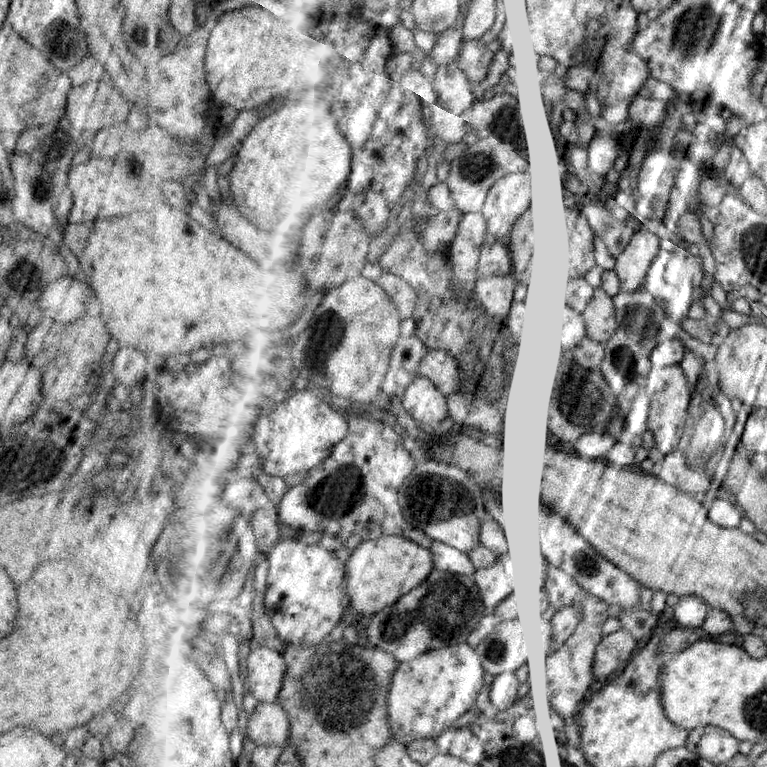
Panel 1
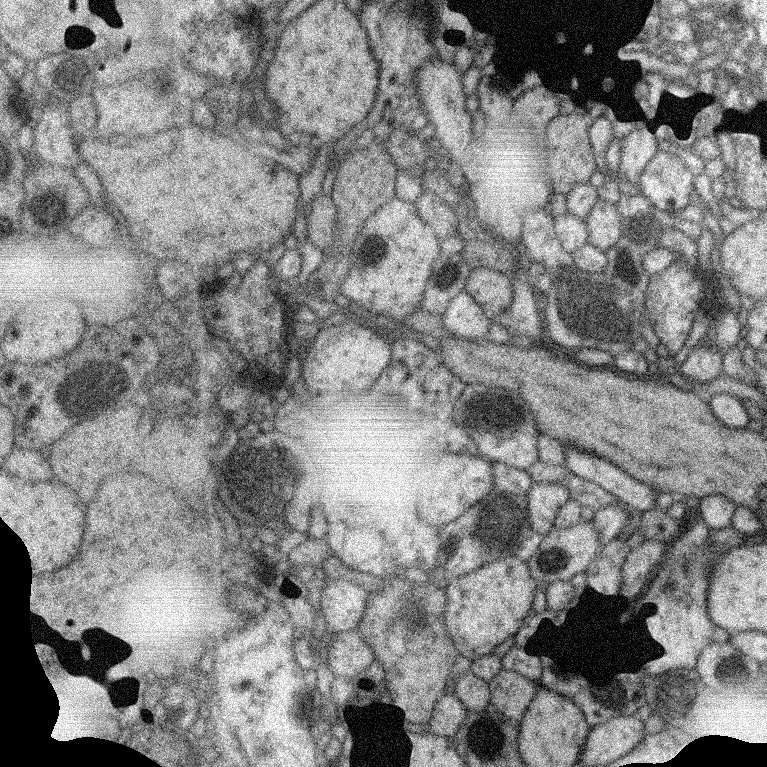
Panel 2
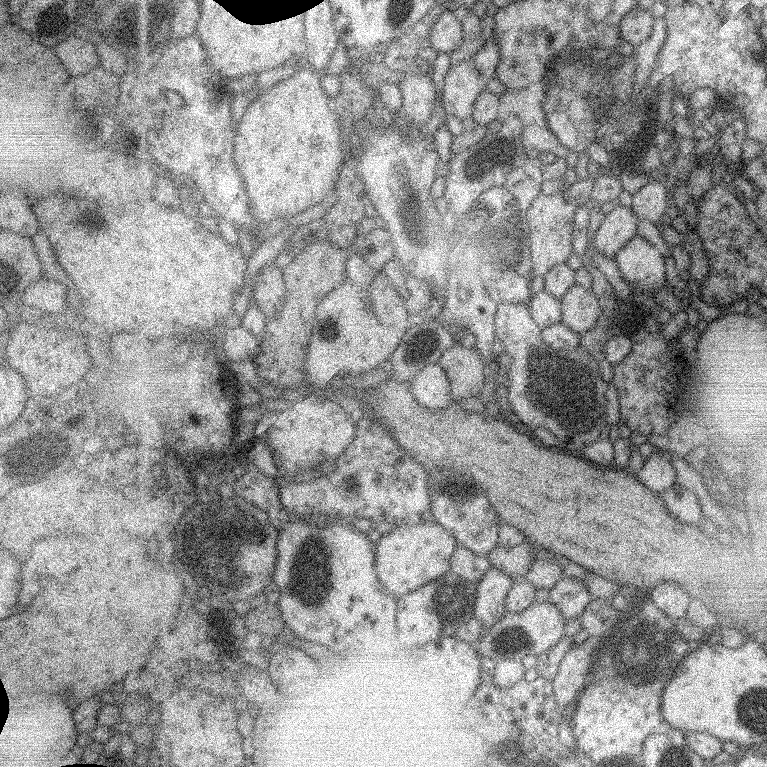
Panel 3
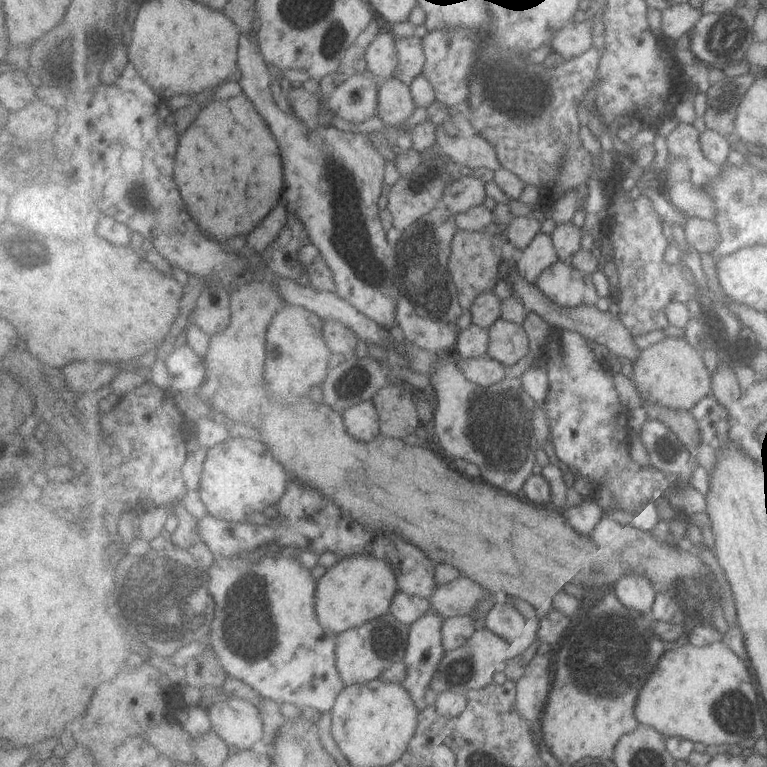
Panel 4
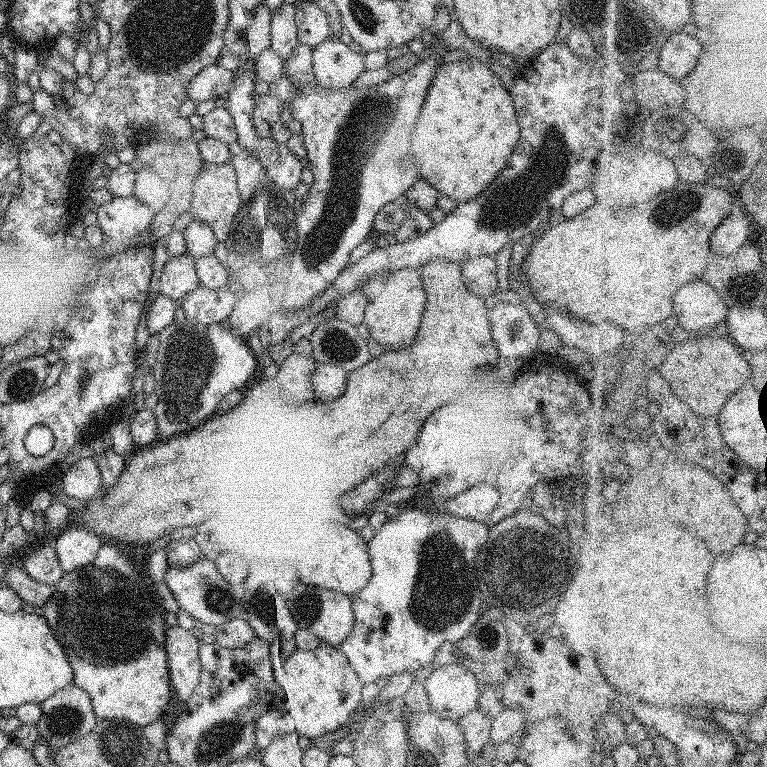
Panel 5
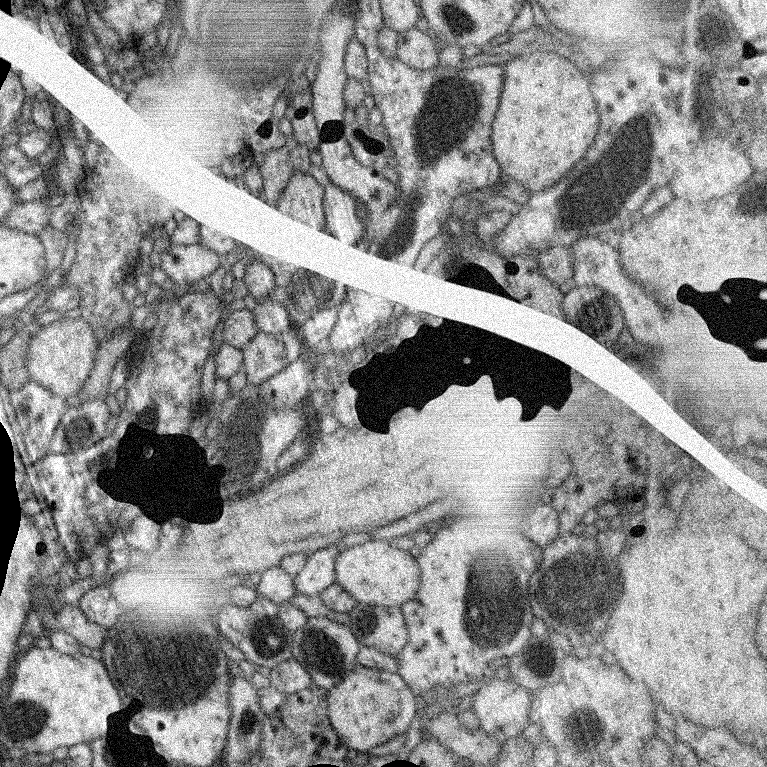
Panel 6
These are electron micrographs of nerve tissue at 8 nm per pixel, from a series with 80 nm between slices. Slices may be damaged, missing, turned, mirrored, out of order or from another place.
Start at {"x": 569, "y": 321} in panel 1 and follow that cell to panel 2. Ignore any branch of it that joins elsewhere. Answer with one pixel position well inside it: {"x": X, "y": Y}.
{"x": 575, "y": 232}

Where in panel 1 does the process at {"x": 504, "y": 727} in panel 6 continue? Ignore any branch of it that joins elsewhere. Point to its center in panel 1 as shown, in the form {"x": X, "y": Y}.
{"x": 267, "y": 669}

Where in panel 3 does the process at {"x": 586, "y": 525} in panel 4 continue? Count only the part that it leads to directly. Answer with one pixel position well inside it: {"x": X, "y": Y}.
{"x": 659, "y": 474}

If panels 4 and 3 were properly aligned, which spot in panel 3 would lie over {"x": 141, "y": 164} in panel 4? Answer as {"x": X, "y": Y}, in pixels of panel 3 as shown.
{"x": 200, "y": 134}

